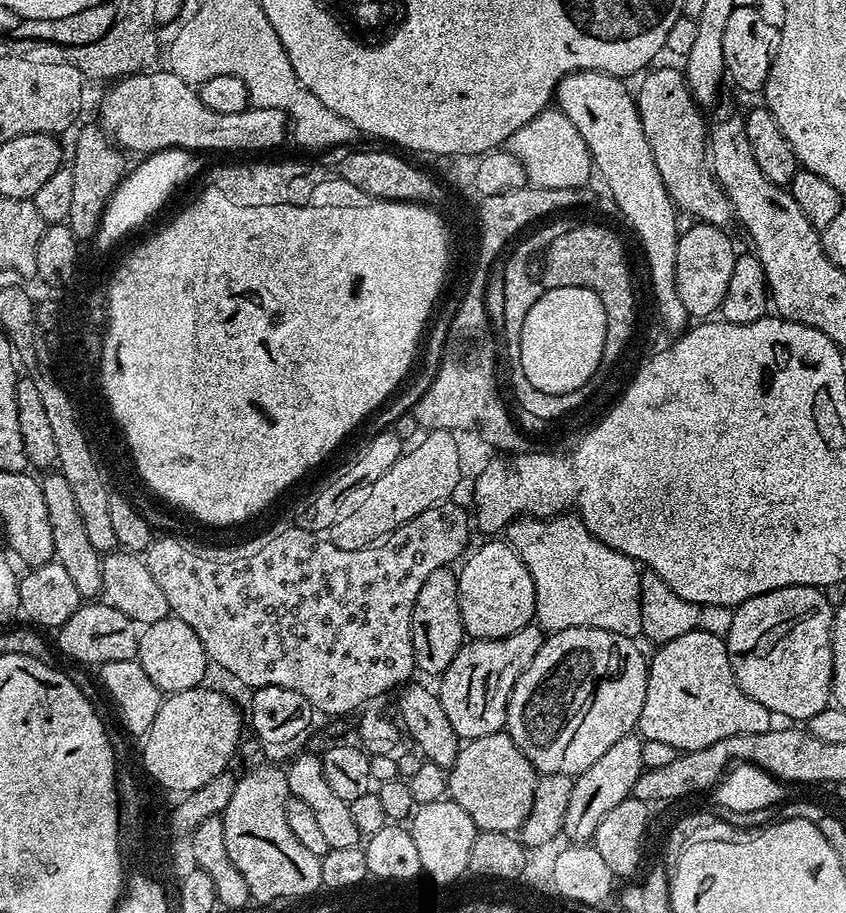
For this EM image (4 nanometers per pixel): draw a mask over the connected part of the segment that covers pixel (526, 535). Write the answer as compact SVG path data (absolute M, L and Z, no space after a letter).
M579 515L517 518L508 525L506 540L520 555L526 570L530 570L530 578L534 578L534 620L545 633L567 628L597 628L633 638L641 635L641 569L635 560L615 552L609 544L593 536Z

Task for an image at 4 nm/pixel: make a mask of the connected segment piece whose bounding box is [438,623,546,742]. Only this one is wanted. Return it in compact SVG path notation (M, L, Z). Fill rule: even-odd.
M535 623L497 640L469 639L454 654L454 662L439 677L438 695L454 734L467 742L504 732L508 722L508 699L518 678L534 662L534 654L544 645L545 633Z

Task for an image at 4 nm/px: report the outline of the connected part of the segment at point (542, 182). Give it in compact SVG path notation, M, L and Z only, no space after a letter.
M545 110L512 135L510 151L522 162L528 184L538 188L582 188L594 172L592 155L582 134L559 110Z

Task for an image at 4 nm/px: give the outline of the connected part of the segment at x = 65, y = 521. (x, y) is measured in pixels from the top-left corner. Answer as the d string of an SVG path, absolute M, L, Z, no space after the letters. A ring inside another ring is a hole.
M59 470L49 471L45 476L48 477L43 477L42 494L46 498L46 514L50 514L50 532L54 534L55 563L66 566L66 574L70 574L74 586L78 586L81 597L99 597L103 593L102 554L94 550L94 545L90 543L86 525L82 522L82 513L78 510L78 501L70 490L70 482L66 482Z

